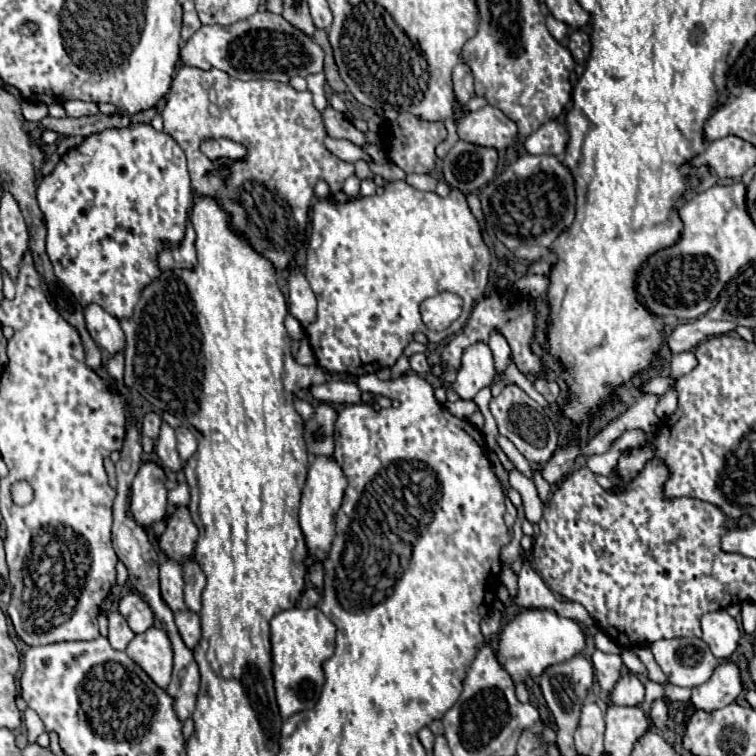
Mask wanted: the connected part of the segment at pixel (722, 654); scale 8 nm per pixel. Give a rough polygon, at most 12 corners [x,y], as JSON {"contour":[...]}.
{"contour":[[725,610],[701,618],[703,640],[717,658],[735,652],[741,632]]}

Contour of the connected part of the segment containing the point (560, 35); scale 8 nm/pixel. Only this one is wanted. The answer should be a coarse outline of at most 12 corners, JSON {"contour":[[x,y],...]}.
{"contour":[[547,16],[547,28],[555,40],[563,42],[567,24]]}

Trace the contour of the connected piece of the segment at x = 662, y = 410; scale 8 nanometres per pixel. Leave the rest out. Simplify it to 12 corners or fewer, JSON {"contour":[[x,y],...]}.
{"contour":[[667,390],[655,408],[659,418],[677,410],[675,390]]}

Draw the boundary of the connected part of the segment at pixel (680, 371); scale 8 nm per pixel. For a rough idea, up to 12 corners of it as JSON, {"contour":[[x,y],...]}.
{"contour":[[693,352],[675,354],[669,362],[671,378],[697,366]]}

